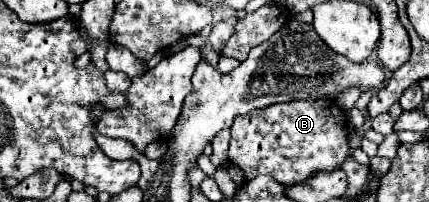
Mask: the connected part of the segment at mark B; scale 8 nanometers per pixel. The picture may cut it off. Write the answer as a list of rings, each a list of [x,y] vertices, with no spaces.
[[[303,100],[267,106],[249,112],[247,116],[237,116],[231,126],[229,162],[239,166],[247,180],[253,180],[261,174],[269,174],[283,184],[301,184],[317,172],[333,172],[335,168],[339,168],[339,164],[343,164],[347,154],[347,118],[345,112],[331,100]]]

